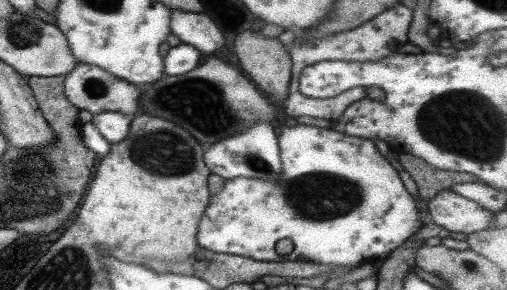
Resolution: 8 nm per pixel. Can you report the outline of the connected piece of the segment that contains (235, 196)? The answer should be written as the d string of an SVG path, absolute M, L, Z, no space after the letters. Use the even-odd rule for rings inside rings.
M299 123L299 125L293 125L293 127L277 127L277 134L281 174L270 181L254 179L253 177L237 177L225 180L221 191L210 197L205 211L198 222L196 239L199 248L219 252L220 254L247 257L254 259L256 262L281 263L284 261L295 261L297 257L303 255L307 261L315 261L315 263L321 263L321 265L360 265L366 261L384 259L387 253L390 253L395 247L399 247L405 239L416 233L419 227L419 219L415 203L411 195L404 189L396 170L391 167L387 160L379 157L380 153L375 148L372 140L343 135L343 133L333 131L327 126L311 125L310 123ZM279 239L289 239L291 241L292 250L290 254L280 255L275 252L275 243Z

